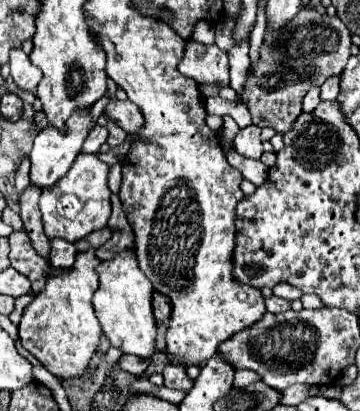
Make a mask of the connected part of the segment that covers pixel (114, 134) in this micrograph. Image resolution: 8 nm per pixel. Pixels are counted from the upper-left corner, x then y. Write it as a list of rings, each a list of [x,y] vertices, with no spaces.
[[[104,113],[100,115],[97,120],[97,124],[100,126],[105,126],[109,131],[109,136],[107,138],[107,143],[111,147],[115,147],[124,142],[127,137],[127,133],[124,132],[119,126],[116,125],[109,117]]]

